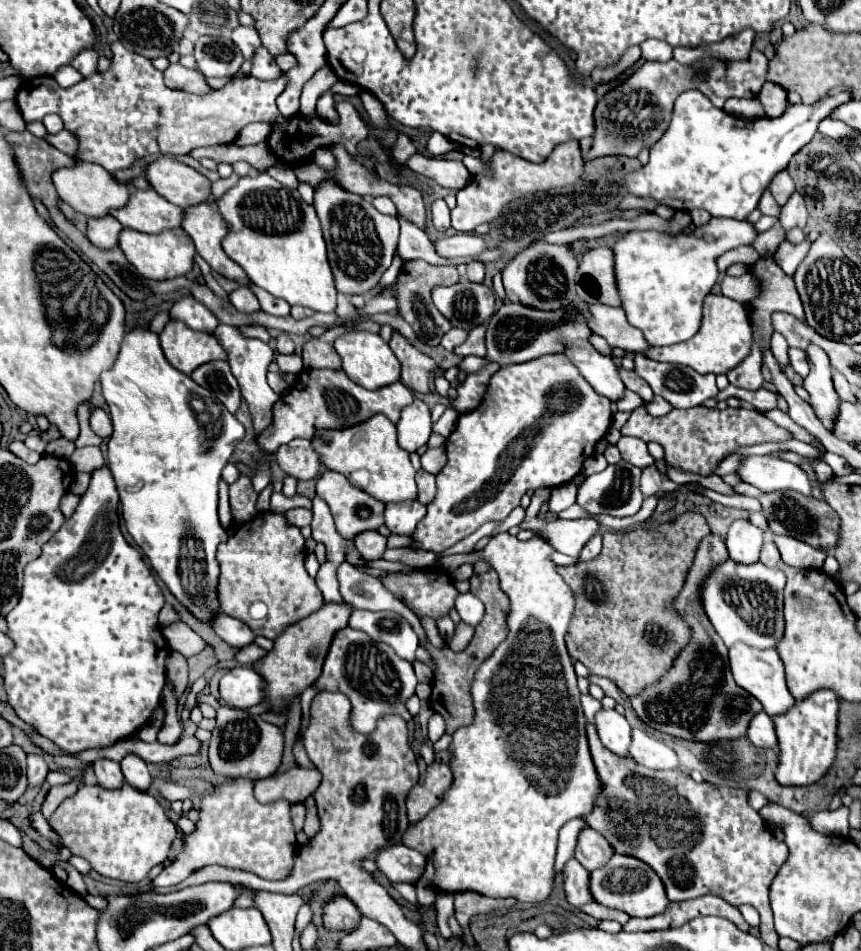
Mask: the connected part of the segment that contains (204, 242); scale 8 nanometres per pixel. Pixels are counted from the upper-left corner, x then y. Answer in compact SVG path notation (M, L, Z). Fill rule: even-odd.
M200 203L184 211L184 231L192 237L198 255L220 275L240 285L250 285L248 275L222 249L222 239L228 235L228 223L208 203Z

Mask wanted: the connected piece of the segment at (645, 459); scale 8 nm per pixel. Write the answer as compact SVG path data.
M620 437L620 441L616 443L620 451L622 459L640 468L650 467L654 465L652 455L648 453L648 447L644 441L636 439L636 437Z

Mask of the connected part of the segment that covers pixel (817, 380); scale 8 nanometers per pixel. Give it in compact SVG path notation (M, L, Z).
M808 345L806 355L810 363L810 375L804 379L804 389L810 393L810 405L818 419L826 429L832 429L840 405L840 397L832 385L832 365L824 349L818 345Z

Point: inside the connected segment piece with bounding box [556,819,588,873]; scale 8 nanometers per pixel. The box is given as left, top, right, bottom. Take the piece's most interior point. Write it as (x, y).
(567, 843)

